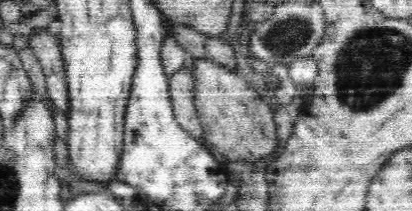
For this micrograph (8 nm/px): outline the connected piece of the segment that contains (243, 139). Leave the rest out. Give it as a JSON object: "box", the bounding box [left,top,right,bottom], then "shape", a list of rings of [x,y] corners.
{"box":[194,61,280,163],"shape":[[[210,61],[195,63],[194,102],[204,139],[215,145],[230,163],[256,163],[278,151],[280,139],[274,122],[273,105],[264,103],[242,76]]]}

